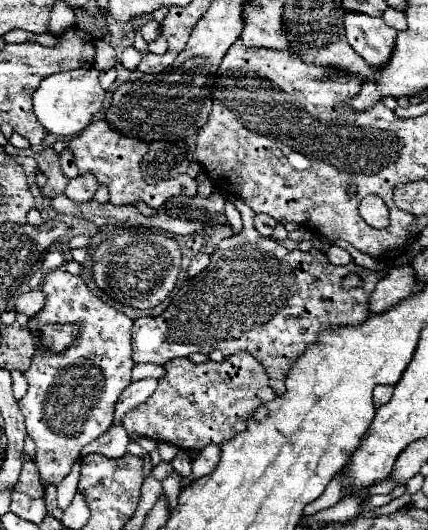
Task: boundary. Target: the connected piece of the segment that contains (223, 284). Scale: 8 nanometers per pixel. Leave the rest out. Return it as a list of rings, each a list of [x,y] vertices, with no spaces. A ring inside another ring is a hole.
[[[228,196],[228,200],[242,214],[244,230],[218,244],[218,248],[210,254],[208,268],[196,274],[194,278],[186,280],[178,290],[176,298],[172,298],[170,306],[160,316],[142,316],[134,320],[132,358],[134,362],[152,362],[162,366],[168,360],[190,356],[194,352],[210,354],[214,348],[220,350],[224,356],[248,352],[264,366],[270,378],[270,388],[274,388],[276,394],[284,394],[288,372],[292,370],[296,360],[306,352],[306,348],[318,340],[322,332],[338,326],[356,326],[366,320],[368,296],[372,294],[376,282],[388,274],[388,266],[382,272],[372,272],[358,268],[354,262],[346,266],[334,266],[320,250],[286,250],[284,246],[280,246],[280,242],[258,234],[252,222],[254,212],[238,196]],[[348,274],[358,274],[362,278],[362,284],[350,290],[342,288],[342,280]]]

